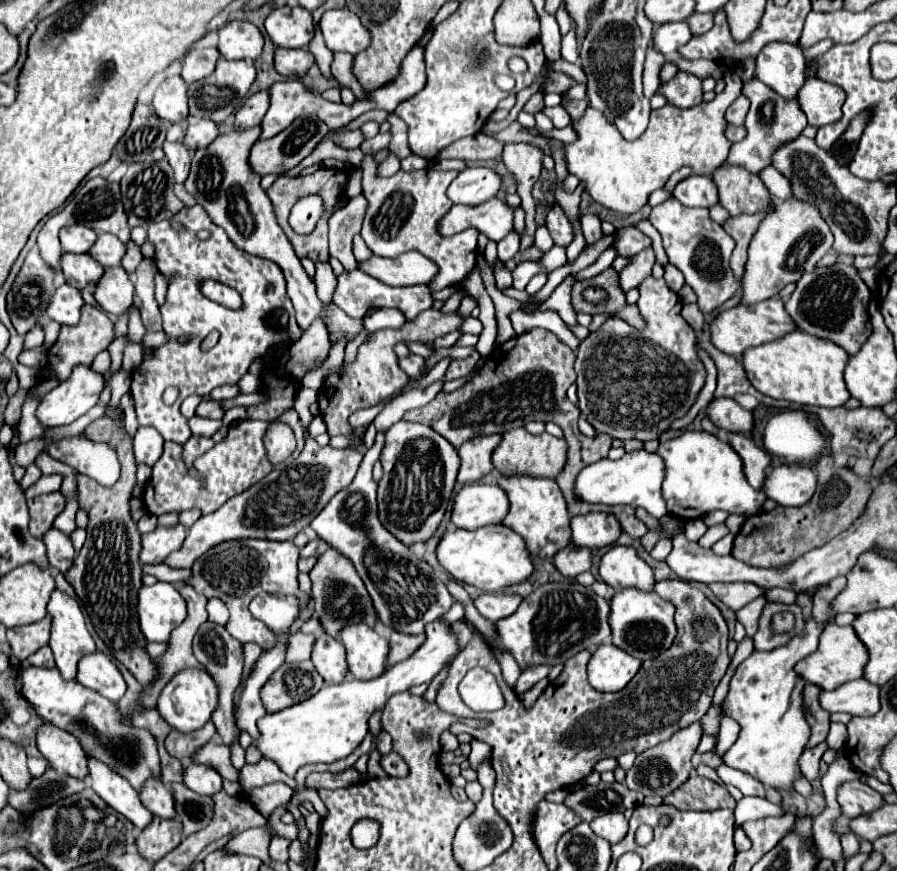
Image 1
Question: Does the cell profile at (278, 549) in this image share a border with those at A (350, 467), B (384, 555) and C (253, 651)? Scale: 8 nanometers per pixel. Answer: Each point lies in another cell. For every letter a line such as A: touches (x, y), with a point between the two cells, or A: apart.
A: touches (239, 538)
B: apart
C: touches (254, 642)

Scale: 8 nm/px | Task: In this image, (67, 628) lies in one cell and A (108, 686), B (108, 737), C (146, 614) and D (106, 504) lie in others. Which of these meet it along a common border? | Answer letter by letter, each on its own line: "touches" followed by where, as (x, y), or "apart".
A: touches (80, 660)
B: touches (62, 676)
C: apart
D: touches (79, 602)

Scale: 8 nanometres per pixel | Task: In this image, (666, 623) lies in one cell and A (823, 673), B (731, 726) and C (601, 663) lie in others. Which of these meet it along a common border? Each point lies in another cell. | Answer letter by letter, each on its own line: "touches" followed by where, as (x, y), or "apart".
A: apart
B: apart
C: touches (625, 651)

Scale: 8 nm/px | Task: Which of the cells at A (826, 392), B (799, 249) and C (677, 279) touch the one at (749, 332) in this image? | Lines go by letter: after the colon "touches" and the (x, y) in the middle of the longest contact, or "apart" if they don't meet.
A: touches (766, 342)
B: touches (758, 301)
C: apart

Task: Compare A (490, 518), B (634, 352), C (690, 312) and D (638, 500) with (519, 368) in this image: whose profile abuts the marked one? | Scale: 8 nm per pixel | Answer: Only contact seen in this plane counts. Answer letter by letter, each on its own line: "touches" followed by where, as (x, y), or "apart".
A: apart
B: touches (574, 368)
C: apart
D: touches (590, 502)

